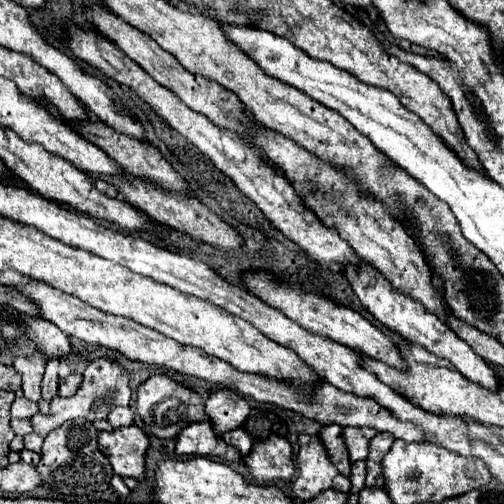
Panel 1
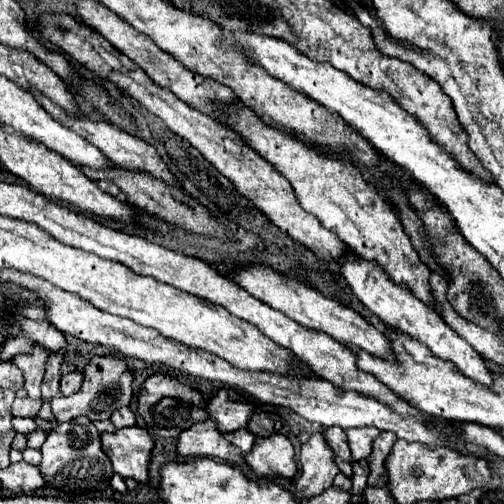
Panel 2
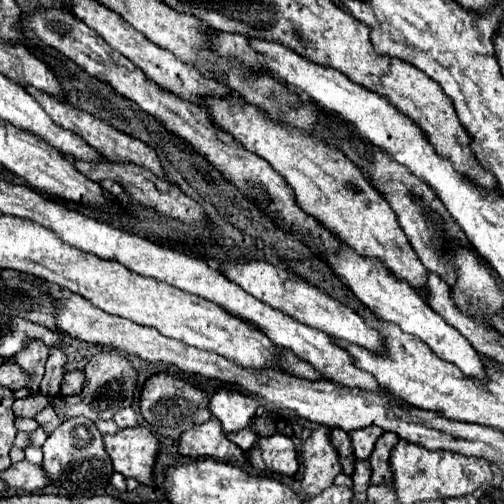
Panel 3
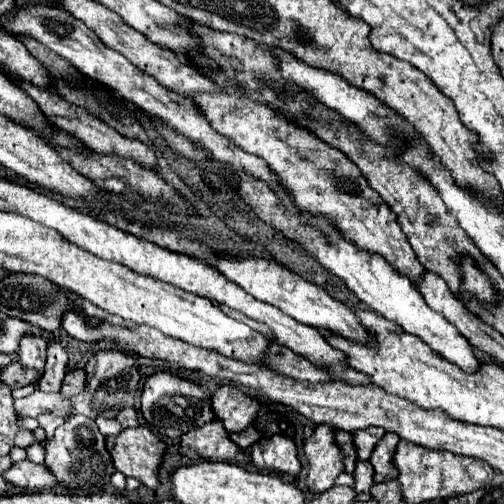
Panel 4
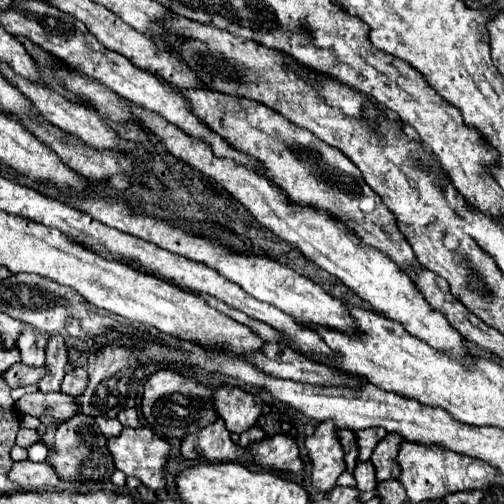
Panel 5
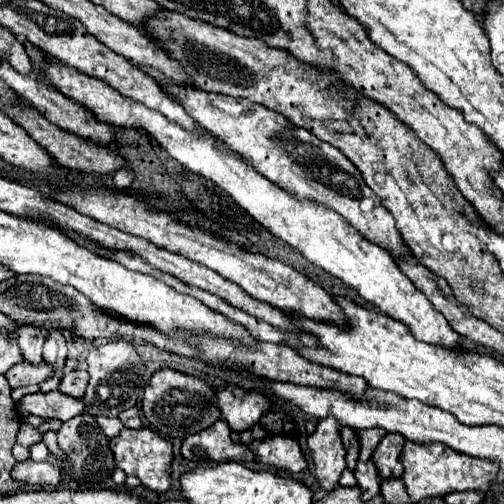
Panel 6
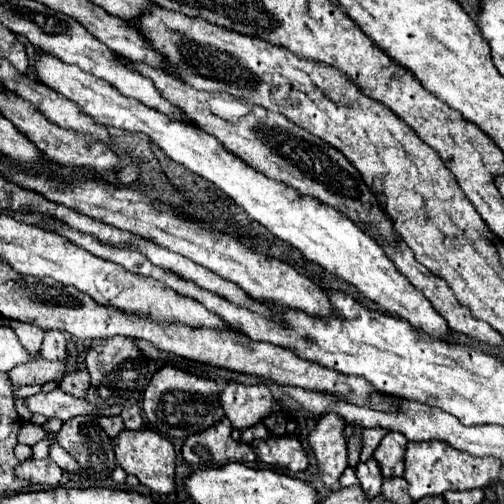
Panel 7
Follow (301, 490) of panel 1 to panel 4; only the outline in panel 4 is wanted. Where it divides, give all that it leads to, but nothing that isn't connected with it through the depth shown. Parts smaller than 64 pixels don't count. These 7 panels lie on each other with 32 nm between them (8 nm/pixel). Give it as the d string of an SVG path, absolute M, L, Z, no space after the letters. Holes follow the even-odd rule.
M320 424L314 434L306 438L304 452L308 458L308 490L314 494L330 490L338 474L344 472L342 452L334 440L334 428L330 424Z

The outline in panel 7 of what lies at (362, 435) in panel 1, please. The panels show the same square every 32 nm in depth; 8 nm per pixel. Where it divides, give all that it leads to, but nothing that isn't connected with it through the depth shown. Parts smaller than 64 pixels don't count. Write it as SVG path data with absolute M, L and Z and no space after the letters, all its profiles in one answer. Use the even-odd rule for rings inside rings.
M368 428L368 430L364 430L364 448L362 448L362 456L360 456L362 462L372 458L374 450L378 448L380 440L382 440L386 434L388 434L386 428Z

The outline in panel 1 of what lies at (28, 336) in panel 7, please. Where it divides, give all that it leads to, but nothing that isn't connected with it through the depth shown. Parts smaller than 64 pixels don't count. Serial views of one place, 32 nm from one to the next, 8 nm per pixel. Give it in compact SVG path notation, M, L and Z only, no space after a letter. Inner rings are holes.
M36 352L32 358L16 358L14 366L22 374L24 396L34 400L34 402L38 402L40 408L44 408L44 400L40 396L40 382L42 382L44 366L46 366L44 356L40 352Z

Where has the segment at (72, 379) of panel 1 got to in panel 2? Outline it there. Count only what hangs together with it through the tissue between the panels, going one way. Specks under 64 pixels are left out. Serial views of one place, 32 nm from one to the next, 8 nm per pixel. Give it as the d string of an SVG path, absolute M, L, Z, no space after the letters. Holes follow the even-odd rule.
M70 372L70 374L62 376L62 382L60 382L60 394L62 394L62 396L70 396L70 394L78 392L80 386L82 386L82 380L84 380L82 372Z

